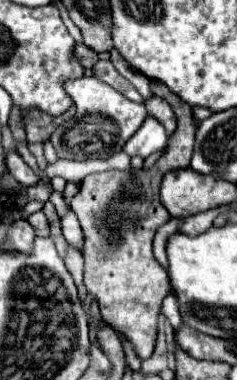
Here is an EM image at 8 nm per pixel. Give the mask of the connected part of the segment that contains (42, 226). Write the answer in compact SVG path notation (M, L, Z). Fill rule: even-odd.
M36 211L36 213L32 213L32 215L28 217L28 221L30 221L30 225L34 227L34 231L36 231L38 237L46 237L46 235L50 235L50 225L48 225L48 219L46 219L44 211Z

